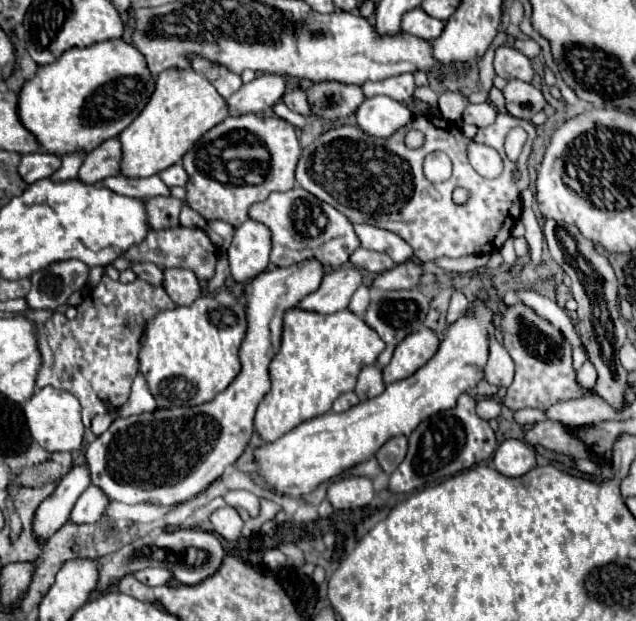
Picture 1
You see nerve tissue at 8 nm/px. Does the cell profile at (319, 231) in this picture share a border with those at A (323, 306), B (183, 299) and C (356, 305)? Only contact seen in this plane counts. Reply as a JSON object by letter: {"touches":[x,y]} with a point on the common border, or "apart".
{"A":{"touches":[333,268]},"B":"apart","C":"apart"}

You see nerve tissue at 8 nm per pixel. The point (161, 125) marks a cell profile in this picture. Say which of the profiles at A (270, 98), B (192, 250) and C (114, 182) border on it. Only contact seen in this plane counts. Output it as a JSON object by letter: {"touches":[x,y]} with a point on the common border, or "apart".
{"A":{"touches":[227,107]},"B":"apart","C":{"touches":[138,177]}}

